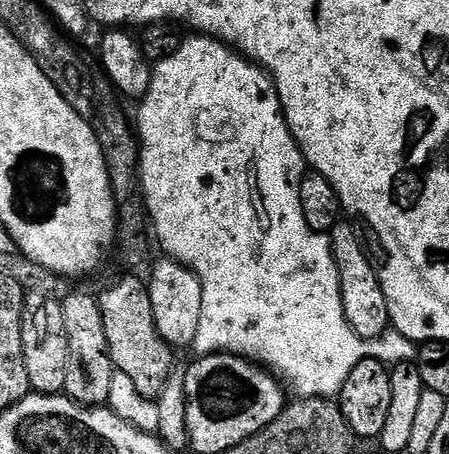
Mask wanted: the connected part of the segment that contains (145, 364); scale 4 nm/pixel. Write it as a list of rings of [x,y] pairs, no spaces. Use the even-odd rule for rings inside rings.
[[[126,273],[124,275],[126,276],[123,279],[116,280],[103,295],[99,294],[97,296],[97,301],[104,317],[104,333],[108,337],[108,353],[112,357],[114,369],[126,374],[132,380],[132,385],[136,385],[136,393],[140,393],[149,399],[157,400],[168,381],[170,372],[175,370],[175,352],[169,343],[162,340],[160,333],[156,329],[156,317],[152,313],[149,286],[143,280],[141,283],[137,279],[137,274]]]

